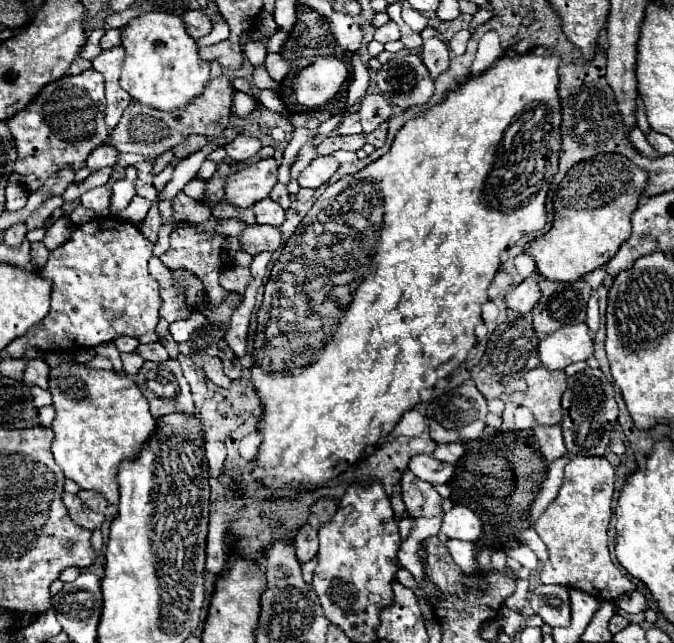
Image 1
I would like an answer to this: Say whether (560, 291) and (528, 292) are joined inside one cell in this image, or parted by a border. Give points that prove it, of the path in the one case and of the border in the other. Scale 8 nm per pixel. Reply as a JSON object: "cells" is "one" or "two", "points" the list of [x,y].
{"cells":"two","points":[[531,315],[531,313],[534,311],[534,308],[536,307],[536,304],[538,304],[539,299],[541,298],[541,292],[538,286],[538,278]]}

